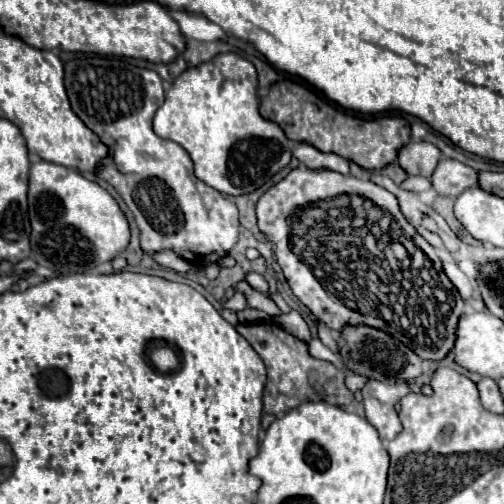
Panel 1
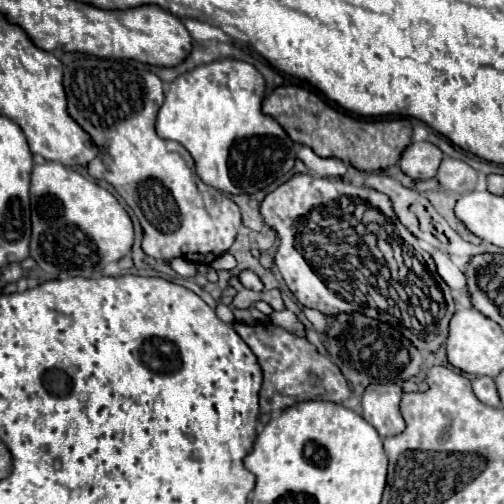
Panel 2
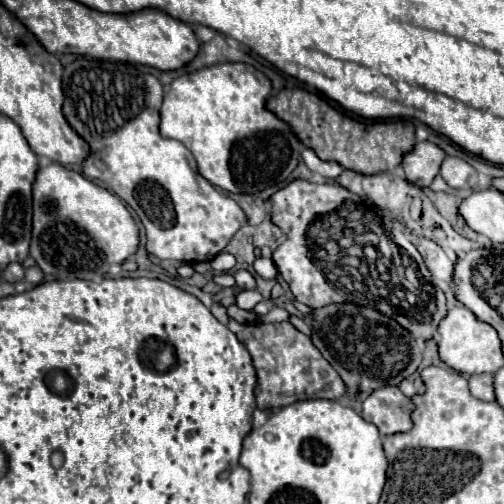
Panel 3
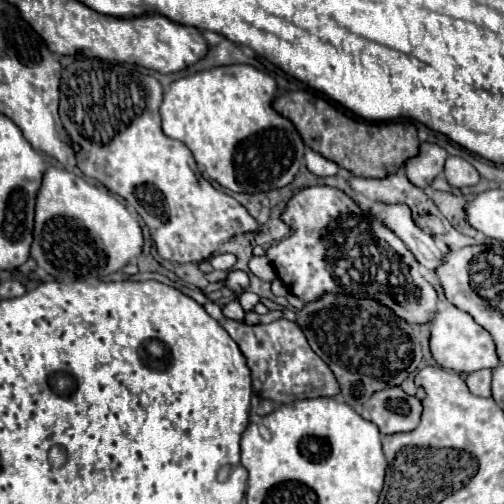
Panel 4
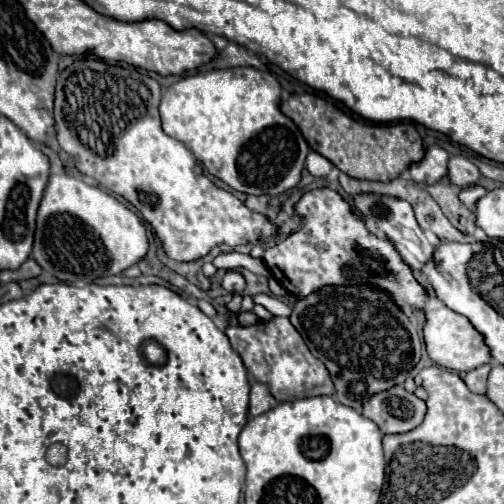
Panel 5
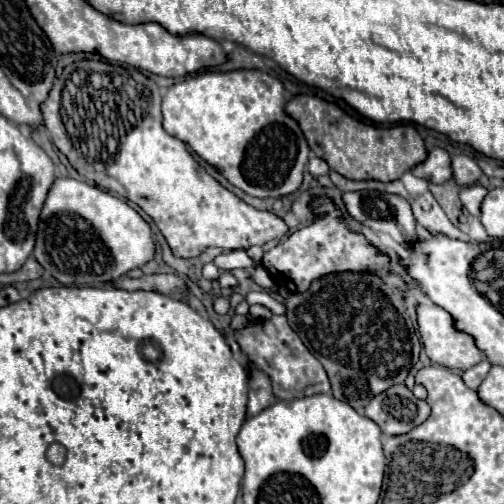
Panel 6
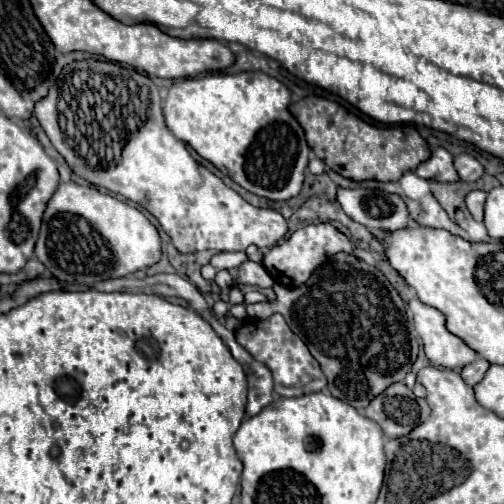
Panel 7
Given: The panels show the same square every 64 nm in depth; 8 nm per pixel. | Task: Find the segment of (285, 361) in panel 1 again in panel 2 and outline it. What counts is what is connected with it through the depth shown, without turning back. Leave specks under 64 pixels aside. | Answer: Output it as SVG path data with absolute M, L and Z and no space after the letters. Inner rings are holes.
M232 324L234 330L240 334L240 338L250 346L250 350L256 354L262 372L264 382L260 390L260 412L262 414L278 414L284 408L290 408L292 404L304 402L304 400L326 400L342 404L352 396L352 388L340 368L332 364L330 358L316 352L312 344L308 344L306 338L300 338L280 326L270 324Z

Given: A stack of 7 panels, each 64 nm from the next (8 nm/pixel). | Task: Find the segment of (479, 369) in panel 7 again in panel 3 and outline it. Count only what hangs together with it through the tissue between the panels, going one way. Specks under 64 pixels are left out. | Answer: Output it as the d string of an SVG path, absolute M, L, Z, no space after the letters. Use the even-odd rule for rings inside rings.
M474 374L474 376L470 376L468 382L470 382L472 396L476 396L478 400L484 400L484 402L494 402L496 400L492 374Z

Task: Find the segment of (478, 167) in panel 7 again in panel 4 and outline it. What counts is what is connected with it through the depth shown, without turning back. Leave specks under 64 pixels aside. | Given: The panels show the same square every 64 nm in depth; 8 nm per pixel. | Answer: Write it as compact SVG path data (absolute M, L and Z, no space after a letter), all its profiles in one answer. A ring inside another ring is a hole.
M450 156L446 160L444 176L446 176L448 184L454 188L468 188L468 186L478 184L478 180L480 180L478 170L460 156Z

